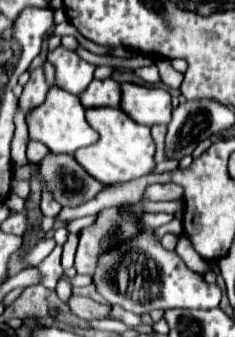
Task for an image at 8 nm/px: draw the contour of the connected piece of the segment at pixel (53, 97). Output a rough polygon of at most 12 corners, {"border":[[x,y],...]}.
{"border":[[59,87],[27,115],[29,137],[53,153],[97,141],[85,107]]}

